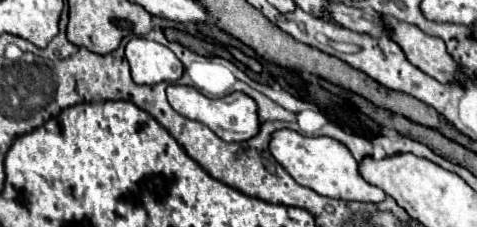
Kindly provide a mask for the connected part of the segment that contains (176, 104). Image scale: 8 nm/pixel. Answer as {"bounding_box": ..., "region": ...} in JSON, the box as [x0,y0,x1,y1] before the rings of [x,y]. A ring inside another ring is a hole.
{"bounding_box":[167,84,259,142],"region":[[[171,84],[171,86],[167,86],[167,100],[169,100],[171,108],[177,114],[181,114],[181,116],[185,116],[189,120],[205,124],[211,132],[215,132],[225,142],[243,142],[243,140],[249,140],[259,130],[257,106],[243,92],[233,92],[233,94],[223,96],[223,98],[207,98],[197,88],[193,88],[193,86]]]}

